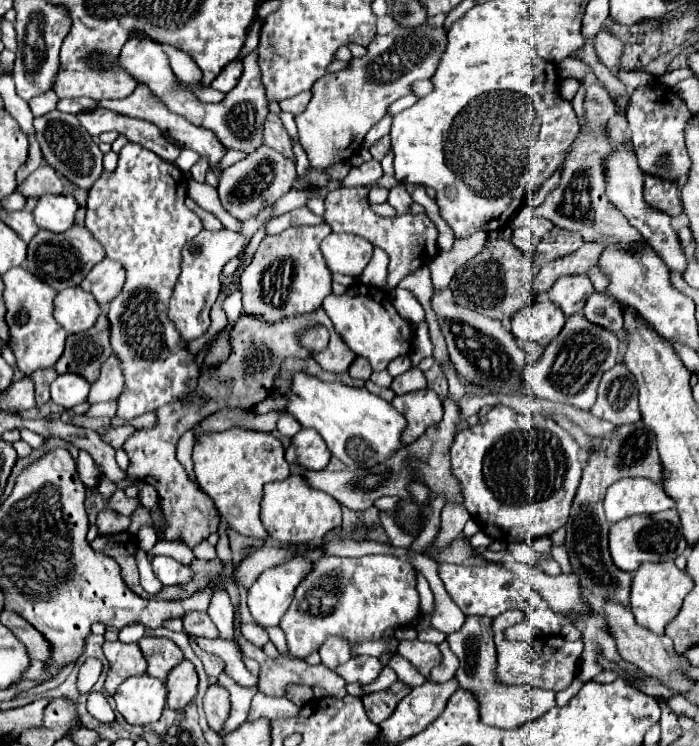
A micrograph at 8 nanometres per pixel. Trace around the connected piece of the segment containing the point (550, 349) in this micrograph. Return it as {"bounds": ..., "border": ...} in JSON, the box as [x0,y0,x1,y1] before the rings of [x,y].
{"bounds":[522,312,620,410],"border":[[[582,312],[570,316],[562,332],[544,348],[544,356],[530,364],[522,372],[524,390],[528,394],[540,396],[544,400],[570,404],[580,410],[590,410],[596,402],[596,388],[602,380],[602,374],[610,370],[620,358],[620,340],[614,332],[600,328],[598,324],[588,324]]]}

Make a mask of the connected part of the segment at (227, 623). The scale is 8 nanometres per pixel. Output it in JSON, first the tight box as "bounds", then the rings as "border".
{"bounds":[208,590,234,640],"border":[[[218,590],[212,596],[210,608],[208,608],[208,616],[212,618],[212,622],[218,628],[218,638],[220,640],[232,640],[234,630],[232,630],[232,620],[234,620],[234,612],[232,612],[232,604],[226,592]]]}

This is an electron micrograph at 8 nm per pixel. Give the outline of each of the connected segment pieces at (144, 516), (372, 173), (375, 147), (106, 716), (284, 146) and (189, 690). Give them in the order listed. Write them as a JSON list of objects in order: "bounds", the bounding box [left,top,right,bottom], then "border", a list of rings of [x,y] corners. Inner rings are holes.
[{"bounds":[128,508,152,534],"border":[[[140,508],[140,510],[136,510],[136,512],[132,514],[132,524],[130,524],[128,532],[136,534],[142,524],[152,524],[152,518],[148,516],[148,510],[146,510],[146,508]]]},{"bounds":[344,162,384,186],"border":[[[366,162],[358,168],[352,168],[350,174],[344,178],[344,186],[358,186],[358,184],[372,184],[384,176],[380,162]]]},{"bounds":[370,136,390,160],"border":[[[382,136],[380,140],[376,140],[372,146],[370,146],[370,154],[374,160],[382,160],[384,154],[388,152],[390,148],[390,136]]]},{"bounds":[87,691,115,723],"border":[[[92,691],[87,698],[87,710],[97,720],[110,723],[115,720],[115,714],[105,696],[100,692]]]},{"bounds":[264,112,294,160],"border":[[[274,112],[268,114],[268,120],[266,120],[266,124],[264,124],[264,142],[266,142],[270,148],[274,148],[274,150],[278,150],[278,152],[282,152],[284,156],[288,156],[288,158],[294,160],[292,148],[290,148],[290,136],[288,136],[288,132],[284,130],[280,118],[278,118]]]},{"bounds":[168,660,198,708],"border":[[[182,660],[178,668],[172,668],[168,674],[168,708],[184,708],[194,698],[194,684],[198,684],[196,668],[190,660]]]}]

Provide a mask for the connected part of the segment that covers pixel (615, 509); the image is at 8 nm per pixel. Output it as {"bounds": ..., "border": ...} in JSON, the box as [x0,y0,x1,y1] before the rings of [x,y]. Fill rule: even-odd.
{"bounds":[604,478,674,522],"border":[[[624,478],[612,484],[604,498],[608,522],[618,522],[634,514],[654,514],[674,508],[674,500],[648,478]]]}

